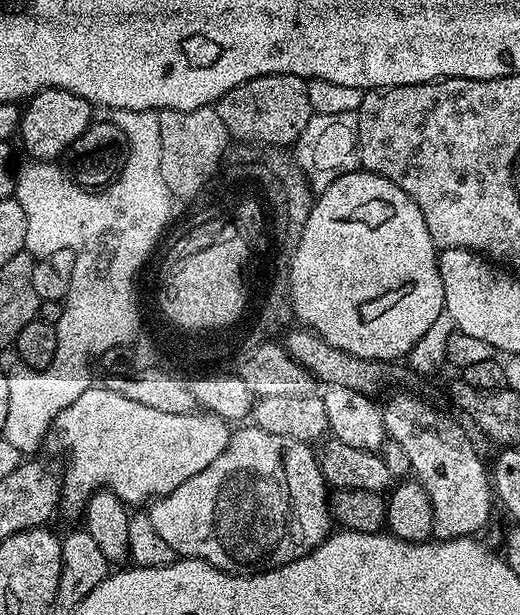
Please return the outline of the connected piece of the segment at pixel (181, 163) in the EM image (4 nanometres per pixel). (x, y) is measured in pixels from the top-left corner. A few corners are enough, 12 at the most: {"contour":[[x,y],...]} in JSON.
{"contour":[[215,107],[160,112],[162,179],[204,184],[228,137]]}

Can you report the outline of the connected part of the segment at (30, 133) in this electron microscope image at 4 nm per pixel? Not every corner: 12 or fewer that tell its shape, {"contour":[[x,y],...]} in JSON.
{"contour":[[47,88],[23,105],[18,140],[56,162],[93,123],[94,106]]}

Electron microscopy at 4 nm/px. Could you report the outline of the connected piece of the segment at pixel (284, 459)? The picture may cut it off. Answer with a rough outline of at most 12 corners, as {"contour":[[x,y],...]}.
{"contour":[[237,427],[153,499],[177,557],[272,572],[333,531],[311,443]]}

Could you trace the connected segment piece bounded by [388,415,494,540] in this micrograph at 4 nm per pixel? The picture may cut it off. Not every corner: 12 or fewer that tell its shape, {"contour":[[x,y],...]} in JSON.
{"contour":[[451,415],[388,433],[434,511],[436,540],[472,536],[494,496]]}

